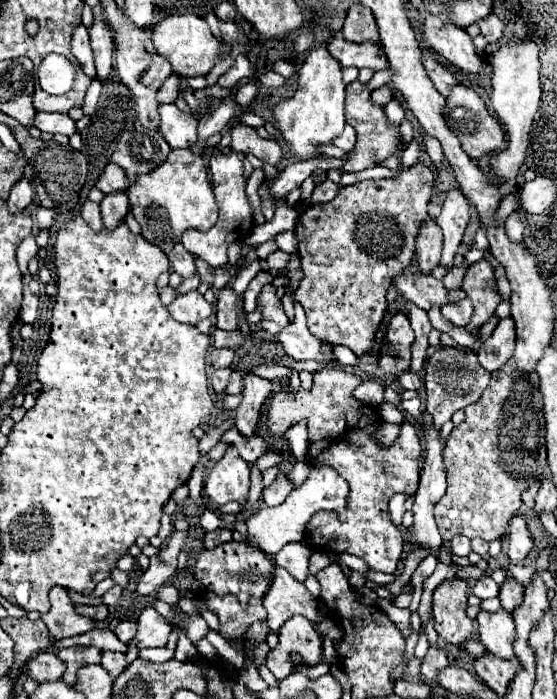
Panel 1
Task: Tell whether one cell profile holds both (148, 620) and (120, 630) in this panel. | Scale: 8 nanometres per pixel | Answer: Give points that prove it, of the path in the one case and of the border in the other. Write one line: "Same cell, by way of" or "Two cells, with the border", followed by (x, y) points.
Two cells, with the border (127, 644), (129, 641), (133, 640), (133, 637), (135, 637), (138, 629), (138, 623), (136, 622), (135, 618)

